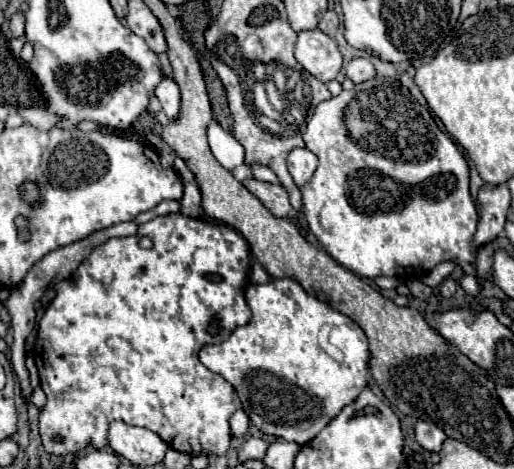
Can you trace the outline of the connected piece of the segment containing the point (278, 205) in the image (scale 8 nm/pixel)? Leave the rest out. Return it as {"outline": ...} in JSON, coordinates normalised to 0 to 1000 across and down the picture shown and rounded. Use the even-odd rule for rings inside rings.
{"outline":[[[475,382],[471,386],[475,399],[498,416],[510,437],[518,446],[525,446],[537,463],[549,463],[549,467],[572,467],[576,463],[576,450],[568,446],[564,429],[560,429],[560,412],[549,394],[529,394],[529,390],[510,390],[510,386],[498,386],[498,382]]]}

